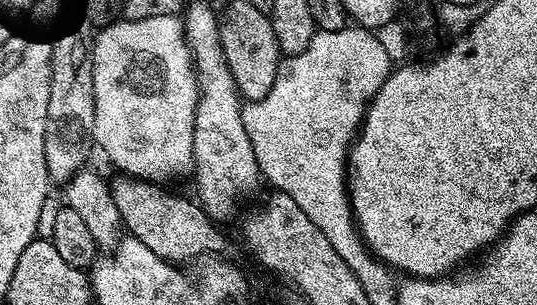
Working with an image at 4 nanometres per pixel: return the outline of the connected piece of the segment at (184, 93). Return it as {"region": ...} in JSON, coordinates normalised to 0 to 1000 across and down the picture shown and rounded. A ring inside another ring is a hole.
{"region":[[[330,52],[270,59],[264,69],[240,69],[231,59],[179,108],[173,138],[175,282],[177,282],[177,407],[173,452],[179,482],[196,495],[196,511],[210,538],[225,538],[227,567],[257,590],[307,597],[320,577],[350,580],[359,561],[359,416],[367,357],[367,226],[359,180],[352,174],[352,141],[345,131],[343,75]]]}

